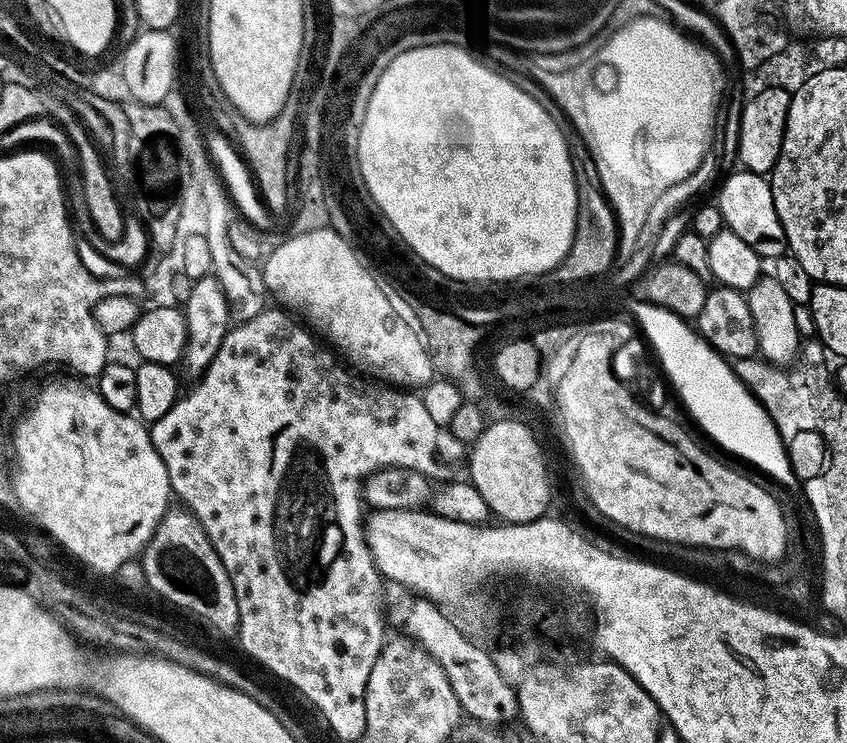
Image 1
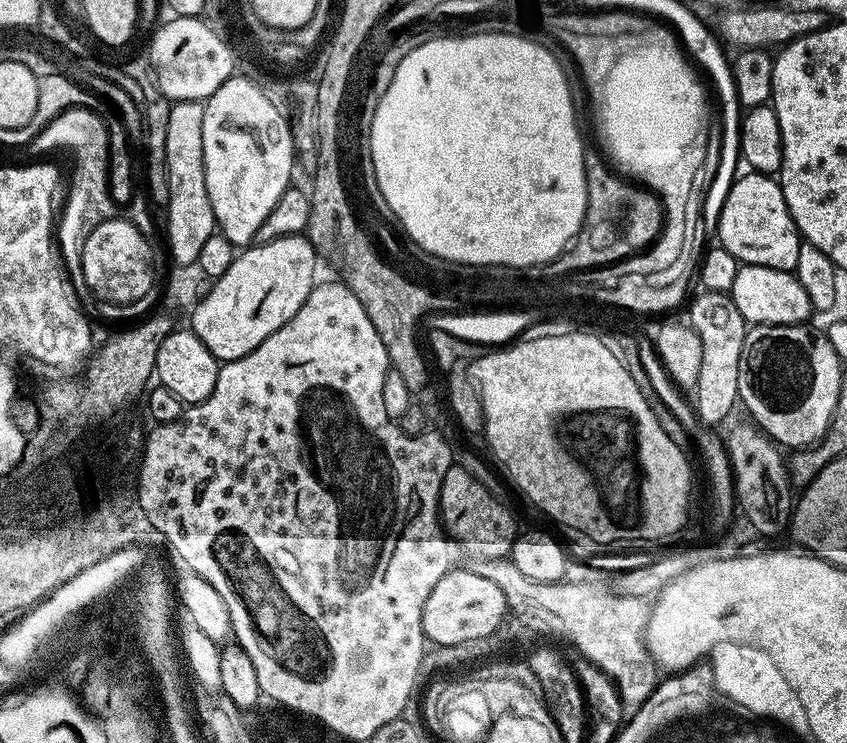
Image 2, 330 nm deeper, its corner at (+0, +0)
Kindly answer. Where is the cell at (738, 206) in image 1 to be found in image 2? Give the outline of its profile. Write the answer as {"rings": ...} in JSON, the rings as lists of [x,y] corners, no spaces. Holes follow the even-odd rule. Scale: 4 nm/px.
{"rings":[[[751,170],[745,173],[745,176],[740,174],[733,179],[732,187],[724,196],[724,203],[719,205],[719,247],[729,251],[740,264],[757,264],[792,272],[798,262],[802,237],[786,206],[779,179]]]}

